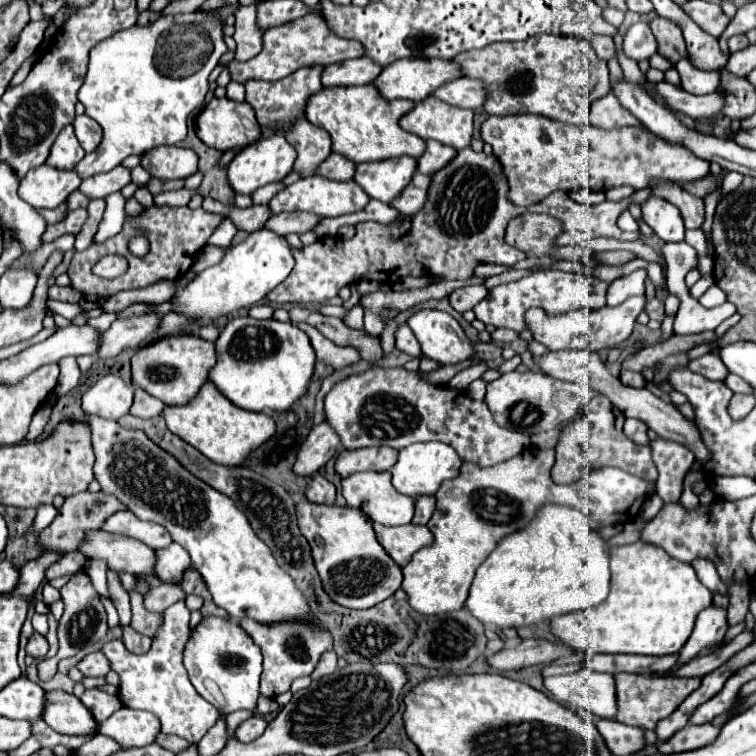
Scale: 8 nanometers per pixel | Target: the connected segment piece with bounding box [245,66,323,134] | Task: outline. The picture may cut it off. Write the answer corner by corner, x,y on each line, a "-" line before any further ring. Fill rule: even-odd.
311,66
311,68
301,68
295,74
287,76
285,80
279,82
259,82
259,80
249,80
245,82
245,102
249,102
257,114
257,122
261,128
269,134
283,134
287,128
295,124
295,120
303,118
305,106
309,96
319,92
321,86
321,66

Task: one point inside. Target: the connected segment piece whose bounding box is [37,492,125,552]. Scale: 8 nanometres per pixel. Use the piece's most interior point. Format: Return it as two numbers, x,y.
85,511

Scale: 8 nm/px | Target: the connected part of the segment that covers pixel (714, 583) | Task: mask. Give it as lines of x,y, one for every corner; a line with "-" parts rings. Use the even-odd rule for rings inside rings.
695,560
693,566
695,566
695,570
697,570
699,580
701,580
709,590
713,590
713,594
729,596
727,586
721,582
721,578
719,578
719,574
717,574
717,570
715,570
715,566
713,566
711,562
707,562
707,560

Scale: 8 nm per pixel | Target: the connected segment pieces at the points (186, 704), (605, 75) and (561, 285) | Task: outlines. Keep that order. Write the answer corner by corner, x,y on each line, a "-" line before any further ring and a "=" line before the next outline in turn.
179,600
163,612
163,622
157,628
155,636
151,638
153,644
149,652
133,654
125,648
121,638
107,642
101,648
101,652
111,662
111,670
115,670
121,678
117,696
123,706
135,710
147,710
155,714
161,722
163,734
175,734
185,738
187,742
199,742
205,736
205,732
215,724
219,712
215,710
215,706
207,704
203,696
197,694
197,690
189,682
187,670
181,660
185,642
191,632
189,618
191,618
191,610
185,606
183,600
=
537,34
521,42
495,42
481,50
467,50
455,56
453,62
459,64
465,76
483,82
487,90
483,108
487,114
495,114
495,116
529,112
529,114
541,114
541,116
547,116
551,120
559,120
565,124
589,124
591,104
611,90
607,62
599,60
593,46
579,38
=
547,270
539,274
531,274
529,278
521,278
515,282
499,284
489,290
487,298
483,298
475,308
477,320
483,324
491,324
495,328
511,328
511,330
527,330
525,324
525,312
531,306
541,306
549,316
555,314
567,314
571,310
579,308
591,308
599,310
605,306
605,294
607,294
609,282
585,276
585,274
571,274
571,272
561,272
561,270

